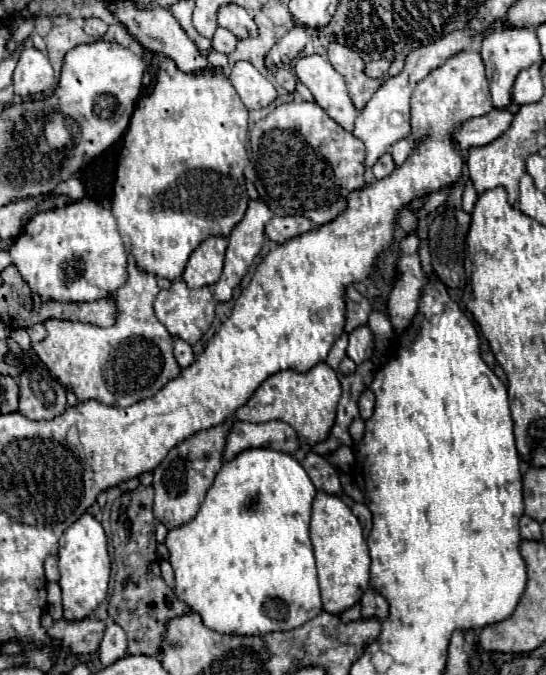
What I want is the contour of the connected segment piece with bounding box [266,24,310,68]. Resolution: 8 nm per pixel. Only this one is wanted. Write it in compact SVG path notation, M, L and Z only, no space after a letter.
M294 26L290 32L286 32L276 44L274 48L266 54L266 68L270 66L280 66L280 64L288 64L292 62L306 46L306 42L310 40L310 32L304 26Z

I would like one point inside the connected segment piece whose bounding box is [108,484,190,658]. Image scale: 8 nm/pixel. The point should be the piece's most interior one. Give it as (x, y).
(141, 603)

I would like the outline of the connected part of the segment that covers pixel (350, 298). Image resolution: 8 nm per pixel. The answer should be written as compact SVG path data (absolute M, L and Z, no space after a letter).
M354 286L346 290L346 328L344 332L350 334L358 326L368 324L368 316L372 312L372 302L360 294Z

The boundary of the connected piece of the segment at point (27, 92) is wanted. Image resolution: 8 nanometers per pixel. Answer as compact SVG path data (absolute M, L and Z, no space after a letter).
M28 44L20 54L18 66L14 70L14 94L28 98L52 90L54 84L56 78L48 56Z

